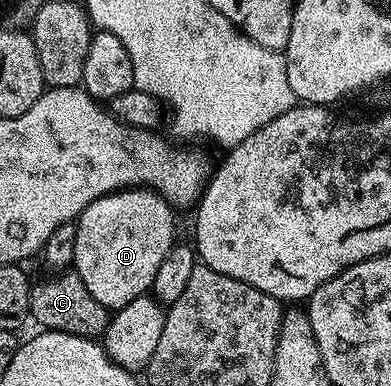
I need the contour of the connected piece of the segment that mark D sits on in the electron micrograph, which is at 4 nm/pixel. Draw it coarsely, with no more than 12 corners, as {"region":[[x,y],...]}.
{"region":[[131,186],[76,219],[73,273],[113,312],[176,244],[171,203]]}

